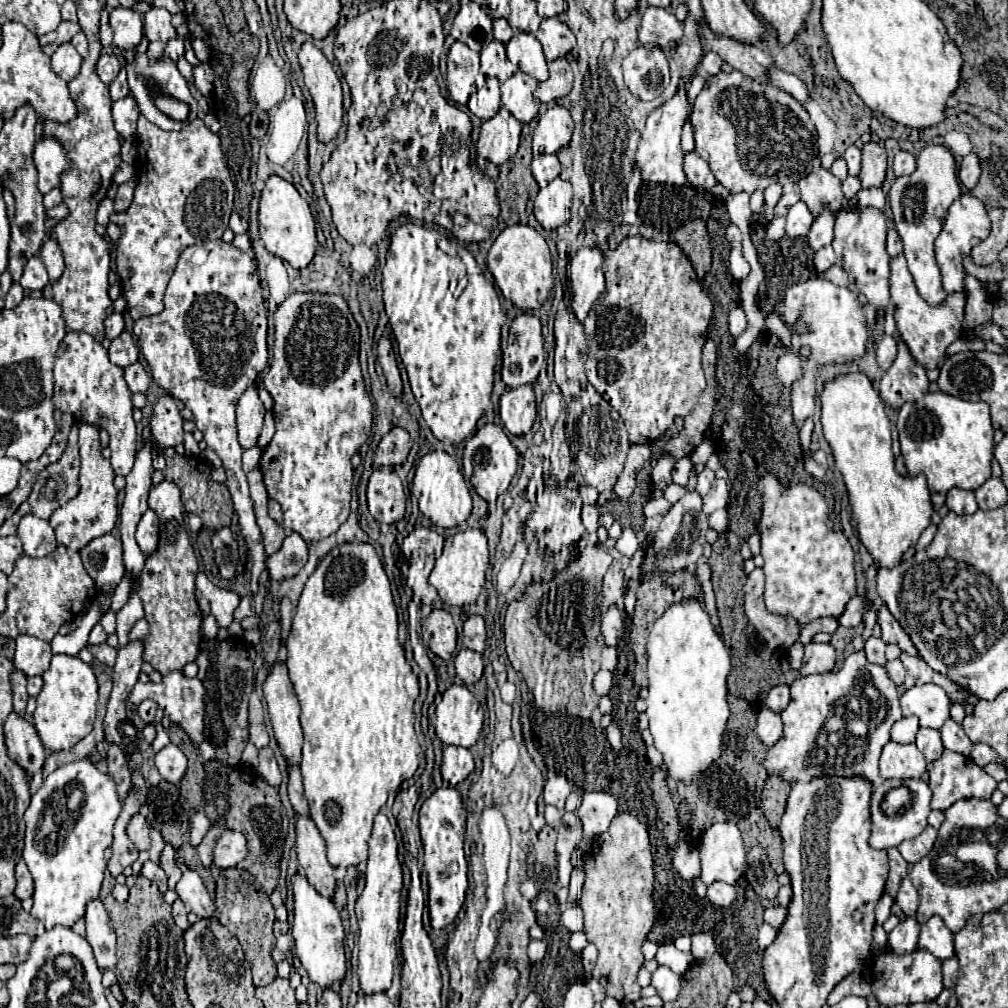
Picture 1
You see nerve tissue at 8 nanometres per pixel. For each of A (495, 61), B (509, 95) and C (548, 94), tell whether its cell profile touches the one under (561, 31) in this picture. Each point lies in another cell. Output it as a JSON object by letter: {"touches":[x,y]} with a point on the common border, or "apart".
{"A":"apart","B":"apart","C":{"touches":[557,58]}}

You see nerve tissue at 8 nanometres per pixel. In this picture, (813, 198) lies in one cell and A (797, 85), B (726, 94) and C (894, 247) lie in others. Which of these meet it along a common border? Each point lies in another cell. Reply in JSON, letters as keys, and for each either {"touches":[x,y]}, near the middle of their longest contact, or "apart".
{"A":"apart","B":{"touches":[804,177]},"C":"apart"}

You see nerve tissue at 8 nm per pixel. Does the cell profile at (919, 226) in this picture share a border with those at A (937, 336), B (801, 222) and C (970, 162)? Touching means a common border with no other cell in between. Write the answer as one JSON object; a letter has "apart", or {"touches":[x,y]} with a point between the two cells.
{"A":{"touches":[917,287]},"B":"apart","C":{"touches":[958,176]}}

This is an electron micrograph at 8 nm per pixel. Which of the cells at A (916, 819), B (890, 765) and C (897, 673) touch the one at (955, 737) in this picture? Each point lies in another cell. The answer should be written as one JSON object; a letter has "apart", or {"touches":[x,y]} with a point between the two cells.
{"A":"apart","B":"apart","C":"apart"}

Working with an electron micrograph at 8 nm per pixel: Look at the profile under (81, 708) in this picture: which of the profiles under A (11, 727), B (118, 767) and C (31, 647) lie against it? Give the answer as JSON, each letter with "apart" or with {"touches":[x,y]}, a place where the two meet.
{"A":{"touches":[39,737]},"B":"apart","C":{"touches":[48,665]}}

